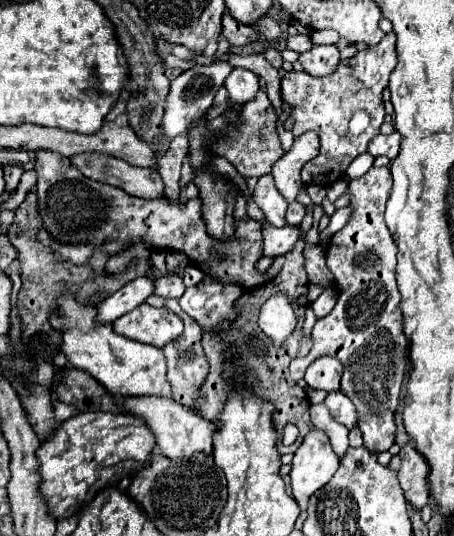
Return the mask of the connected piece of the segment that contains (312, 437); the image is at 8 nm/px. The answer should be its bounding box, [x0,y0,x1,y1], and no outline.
[289,428,339,510]

